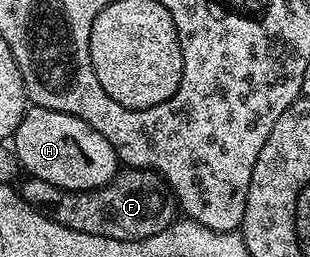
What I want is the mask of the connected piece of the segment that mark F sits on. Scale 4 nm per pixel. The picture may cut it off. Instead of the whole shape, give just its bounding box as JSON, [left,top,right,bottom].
[19,168,179,241]

